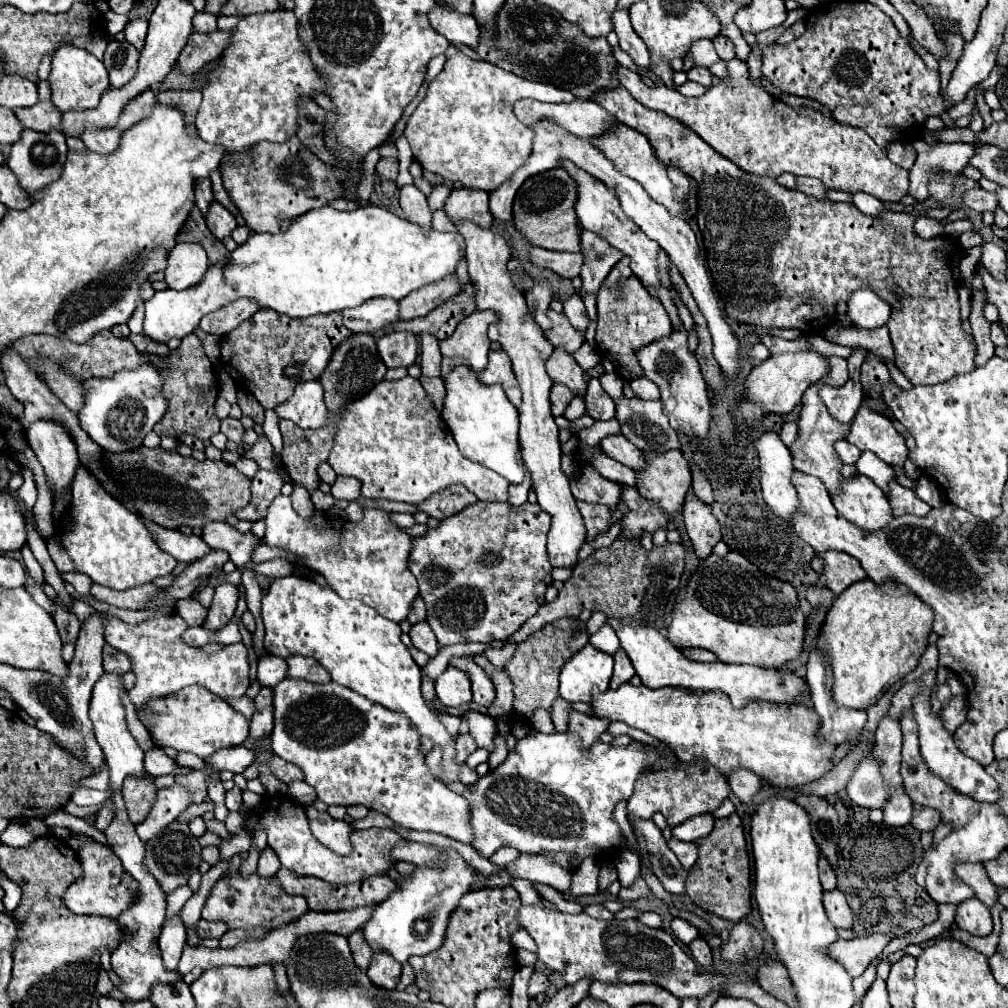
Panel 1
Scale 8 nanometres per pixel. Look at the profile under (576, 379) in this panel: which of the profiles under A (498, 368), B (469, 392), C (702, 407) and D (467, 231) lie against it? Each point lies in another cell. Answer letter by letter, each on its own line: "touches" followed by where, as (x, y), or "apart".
A: apart
B: apart
C: apart
D: touches (546, 368)

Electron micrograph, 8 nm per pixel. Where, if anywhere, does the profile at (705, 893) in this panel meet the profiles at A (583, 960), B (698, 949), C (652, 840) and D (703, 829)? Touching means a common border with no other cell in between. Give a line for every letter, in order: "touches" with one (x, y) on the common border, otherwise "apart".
A: apart
B: apart
C: touches (686, 882)
D: touches (709, 833)

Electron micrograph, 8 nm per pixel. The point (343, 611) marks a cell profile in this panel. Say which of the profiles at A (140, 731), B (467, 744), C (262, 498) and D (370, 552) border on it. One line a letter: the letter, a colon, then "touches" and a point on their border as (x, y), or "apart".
A: apart
B: touches (456, 753)
C: apart
D: touches (363, 602)

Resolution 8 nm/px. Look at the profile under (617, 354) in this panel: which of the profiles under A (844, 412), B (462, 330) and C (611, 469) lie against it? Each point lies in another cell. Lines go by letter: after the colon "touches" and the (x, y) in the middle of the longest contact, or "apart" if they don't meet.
A: apart
B: apart
C: apart

